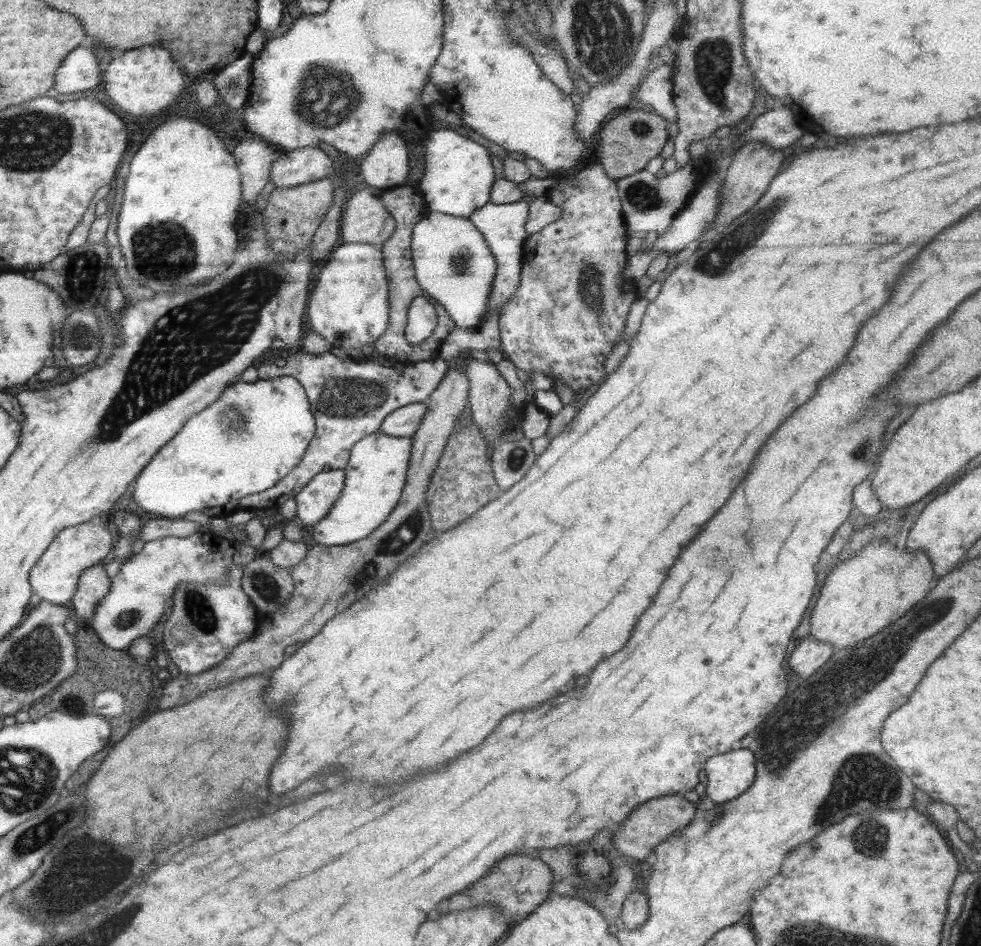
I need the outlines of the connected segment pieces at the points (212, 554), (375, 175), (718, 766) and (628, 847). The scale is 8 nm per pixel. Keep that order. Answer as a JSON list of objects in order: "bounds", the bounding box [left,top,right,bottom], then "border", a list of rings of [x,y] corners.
[{"bounds":[88,533,238,650],"border":[[[196,533],[190,537],[164,537],[152,539],[139,545],[132,557],[121,563],[118,574],[111,579],[108,594],[98,601],[94,607],[94,617],[88,626],[98,634],[102,644],[112,650],[129,648],[133,640],[140,636],[151,636],[152,629],[165,614],[164,604],[169,597],[174,596],[174,591],[180,583],[224,583],[228,565],[233,562],[234,551],[238,542],[228,540],[210,533]]]},{"bounds":[361,131,409,190],"border":[[[396,131],[380,133],[361,164],[366,184],[383,190],[404,185],[409,172],[408,144]]]},{"bounds":[705,748,755,804],"border":[[[749,748],[712,756],[705,763],[708,776],[705,796],[716,804],[740,796],[755,780],[755,760]]]},{"bounds":[612,794,696,861],"border":[[[681,794],[660,796],[658,799],[648,800],[630,812],[624,823],[620,824],[620,829],[614,833],[612,842],[614,842],[616,850],[624,855],[644,861],[658,844],[663,843],[678,829],[686,827],[694,819],[696,813],[695,804],[686,800]]]}]

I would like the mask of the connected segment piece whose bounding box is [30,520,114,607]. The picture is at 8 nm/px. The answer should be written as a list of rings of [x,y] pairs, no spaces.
[[[97,520],[62,529],[30,570],[30,586],[34,594],[52,604],[70,607],[82,571],[100,564],[110,554],[113,544],[109,529]]]

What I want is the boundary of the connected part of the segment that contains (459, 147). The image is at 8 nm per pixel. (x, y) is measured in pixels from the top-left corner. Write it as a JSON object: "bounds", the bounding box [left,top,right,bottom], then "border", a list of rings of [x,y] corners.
{"bounds":[418,128,496,218],"border":[[[450,128],[430,130],[424,139],[426,169],[418,190],[429,211],[467,218],[490,200],[496,177],[490,152],[483,145],[458,134]]]}

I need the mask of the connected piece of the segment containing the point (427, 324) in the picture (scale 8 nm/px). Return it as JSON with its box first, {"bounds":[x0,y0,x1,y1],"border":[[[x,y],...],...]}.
{"bounds":[404,297,436,345],"border":[[[416,297],[408,307],[404,336],[410,344],[418,345],[432,335],[436,324],[435,305],[426,297]]]}

